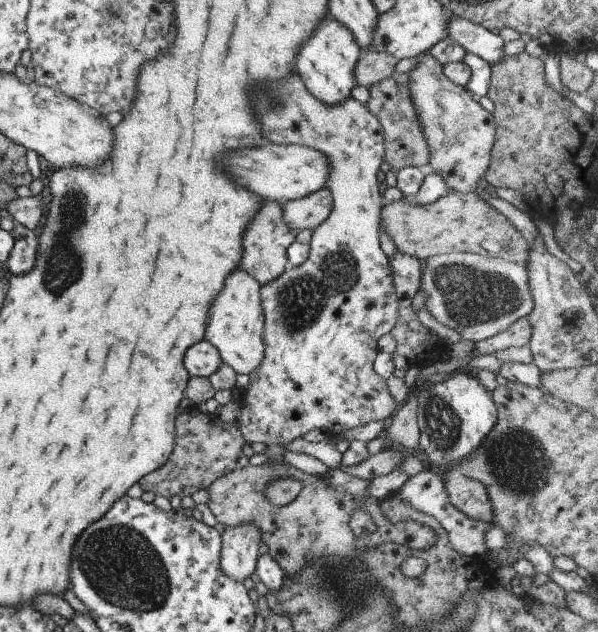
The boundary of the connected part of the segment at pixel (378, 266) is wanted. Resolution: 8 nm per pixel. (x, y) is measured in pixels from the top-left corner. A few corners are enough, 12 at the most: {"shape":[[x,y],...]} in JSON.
{"shape":[[298,77],[252,93],[268,141],[326,155],[307,258],[259,287],[245,445],[398,407],[398,315],[378,245],[382,126]]}

